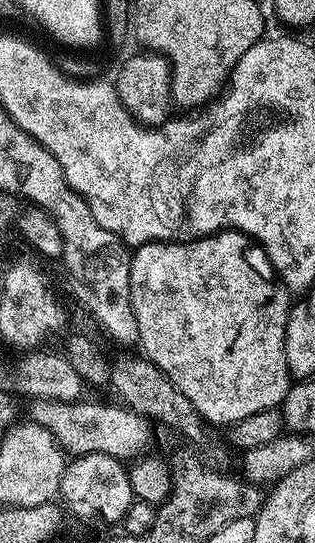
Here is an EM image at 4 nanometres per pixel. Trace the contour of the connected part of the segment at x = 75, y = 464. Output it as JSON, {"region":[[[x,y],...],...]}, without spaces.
{"region":[[[94,453],[73,458],[62,473],[59,502],[69,507],[80,519],[100,519],[104,523],[119,524],[126,509],[134,501],[125,464],[113,455]]]}

